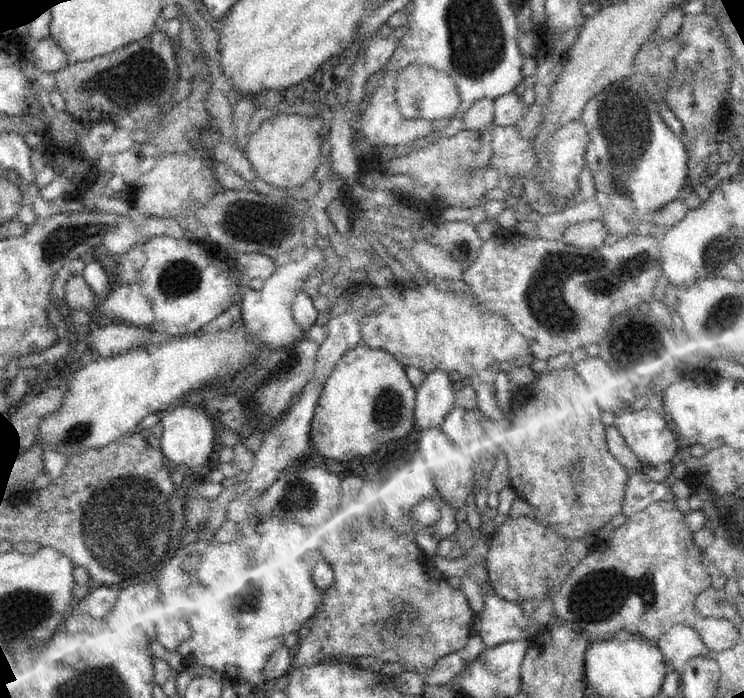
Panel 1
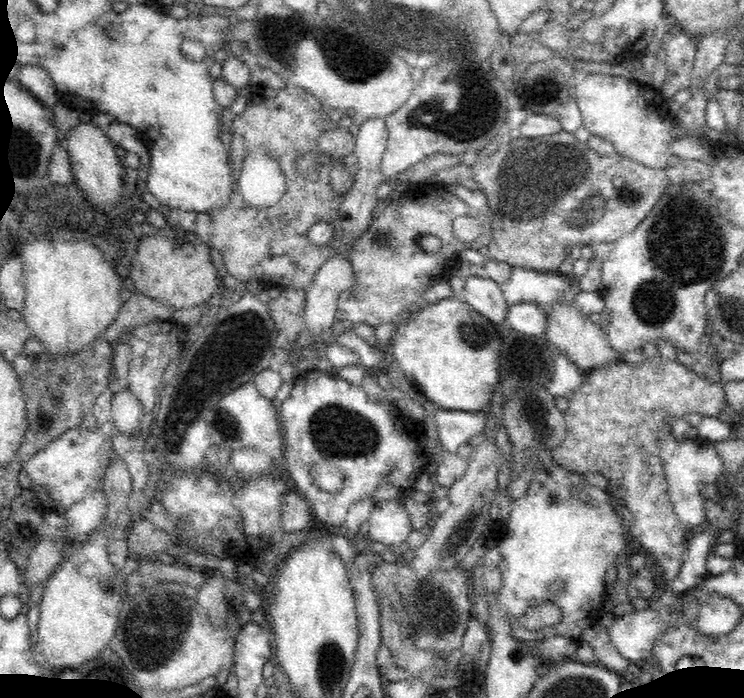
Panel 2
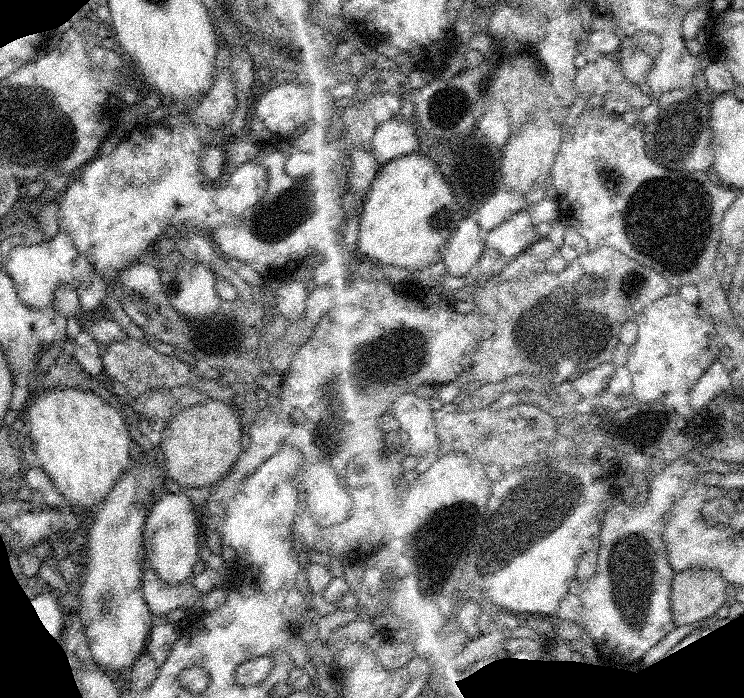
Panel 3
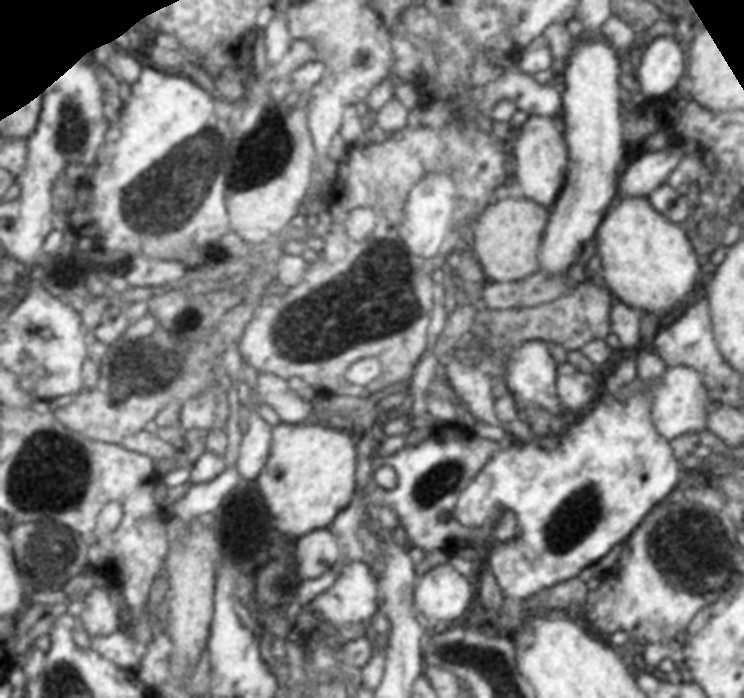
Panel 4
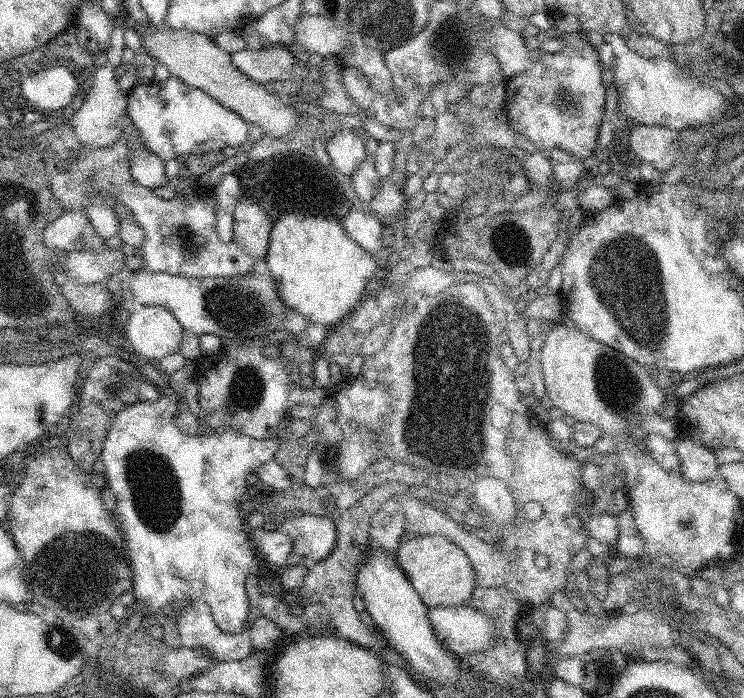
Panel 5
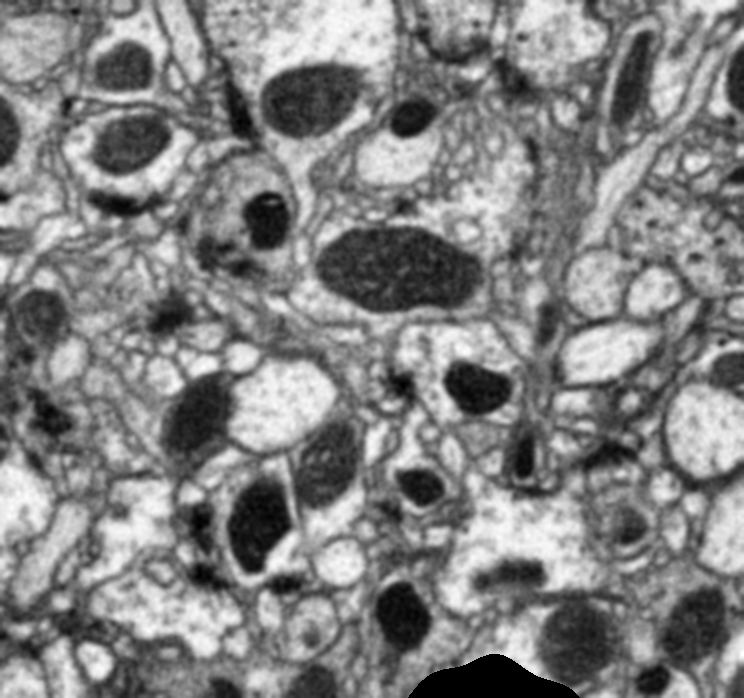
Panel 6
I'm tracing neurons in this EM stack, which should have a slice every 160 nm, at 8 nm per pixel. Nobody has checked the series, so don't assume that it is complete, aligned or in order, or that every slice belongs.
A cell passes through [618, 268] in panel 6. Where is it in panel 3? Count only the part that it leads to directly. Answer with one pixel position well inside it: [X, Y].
[199, 446]

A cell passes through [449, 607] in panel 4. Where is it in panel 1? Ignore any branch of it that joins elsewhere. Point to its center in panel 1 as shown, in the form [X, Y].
[186, 435]

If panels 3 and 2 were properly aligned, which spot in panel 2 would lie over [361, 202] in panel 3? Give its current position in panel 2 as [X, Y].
[419, 390]

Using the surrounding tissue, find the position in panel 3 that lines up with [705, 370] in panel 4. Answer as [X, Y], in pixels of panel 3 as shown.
[15, 312]

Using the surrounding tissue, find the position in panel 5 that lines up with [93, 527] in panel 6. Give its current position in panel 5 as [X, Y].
[183, 77]

